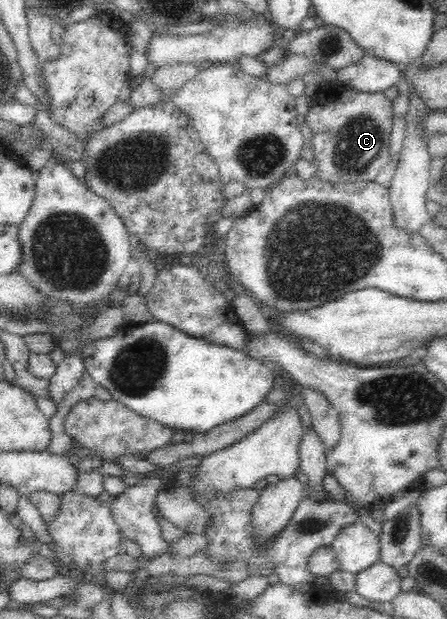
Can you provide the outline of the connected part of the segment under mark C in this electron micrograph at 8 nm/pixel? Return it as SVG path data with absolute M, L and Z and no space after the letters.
M338 81L325 82L321 90L313 95L311 108L304 115L304 123L313 133L313 162L317 165L316 176L329 180L331 183L356 183L358 181L373 181L383 167L390 161L390 133L394 125L392 100L386 97L384 91L368 93L350 88L344 88Z

